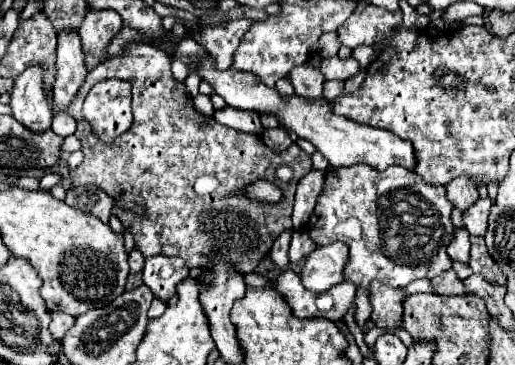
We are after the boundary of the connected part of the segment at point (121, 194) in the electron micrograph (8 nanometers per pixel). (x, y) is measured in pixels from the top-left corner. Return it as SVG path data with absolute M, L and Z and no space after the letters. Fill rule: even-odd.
M128 42L120 56L114 56L88 72L86 82L82 84L76 100L68 108L68 114L76 118L78 128L74 136L80 140L84 152L84 162L78 168L70 170L70 180L74 178L72 182L74 186L96 184L106 194L112 196L112 200L116 202L112 214L116 214L122 226L134 236L134 244L144 258L156 254L178 256L186 262L188 268L202 268L212 262L212 254L220 254L222 260L234 266L238 272L252 272L262 260L262 256L270 252L276 236L282 230L292 228L290 216L294 206L294 190L298 182L298 166L300 166L300 176L304 176L312 170L312 160L302 148L298 148L298 144L292 144L288 150L280 154L270 150L264 144L262 136L226 128L218 124L212 116L200 114L192 104L192 96L186 92L186 84L172 78L170 62L172 62L170 56L154 48L152 44ZM106 78L120 78L132 84L134 124L114 144L98 144L98 140L94 140L94 134L90 132L90 126L86 126L82 116L84 98L94 84ZM284 164L288 164L294 170L294 178L290 182L282 182L276 178L276 168ZM258 180L274 182L282 190L282 200L276 204L268 204L262 200L248 198L244 194L246 186ZM120 202L134 202L144 210L144 214L138 216L136 212L120 206Z

